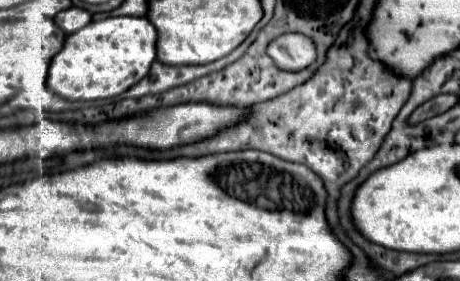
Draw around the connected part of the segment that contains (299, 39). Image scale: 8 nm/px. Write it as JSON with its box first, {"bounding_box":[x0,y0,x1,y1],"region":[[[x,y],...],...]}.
{"bounding_box":[267,33,317,71],"region":[[[287,33],[277,37],[267,47],[269,57],[277,63],[277,67],[285,71],[301,71],[311,65],[313,59],[317,59],[317,51],[313,45],[313,39],[301,35],[301,33]]]}

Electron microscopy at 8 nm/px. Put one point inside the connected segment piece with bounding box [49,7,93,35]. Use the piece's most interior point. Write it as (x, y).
(71, 20)

